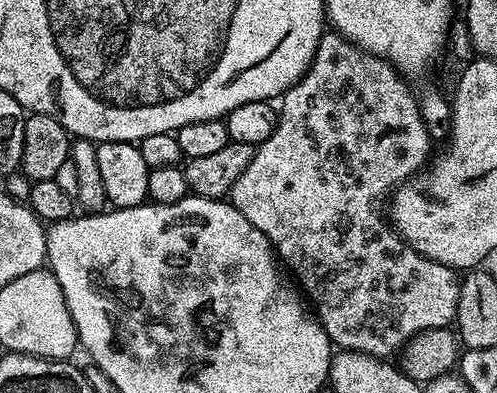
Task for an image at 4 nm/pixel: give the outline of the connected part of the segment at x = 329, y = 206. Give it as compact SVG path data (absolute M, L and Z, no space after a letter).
M339 32L321 34L320 43L314 52L312 63L308 65L307 72L289 90L285 90L282 95L274 132L266 141L261 142L256 147L256 155L252 157L250 164L242 172L242 176L238 176L238 180L234 180L230 191L230 201L235 210L242 212L242 216L246 216L246 220L250 220L250 224L254 228L258 228L258 232L262 232L268 237L275 253L282 259L283 265L285 267L288 265L296 273L297 279L295 278L295 281L298 283L299 289L306 295L307 301L314 307L314 313L320 325L328 334L328 341L332 343L333 347L339 348L341 351L353 350L358 354L368 354L371 358L388 360L393 357L392 353L395 355L397 352L403 351L404 346L416 334L421 334L424 330L438 330L447 327L455 319L462 282L457 271L452 267L433 258L427 258L426 255L419 254L414 247L409 246L390 225L389 219L388 222L384 219L386 203L378 198L378 200L374 200L374 204L370 204L372 198L362 188L362 184L366 182L364 180L366 178L364 168L366 168L366 164L370 164L368 142L372 142L372 140L366 140L366 136L364 136L364 130L366 130L368 124L362 124L362 120L360 120L360 116L366 110L360 94L362 94L362 90L372 88L370 86L372 82L368 82L370 80L368 76L378 76L380 78L380 68L382 68L380 57L380 54L364 49Z

